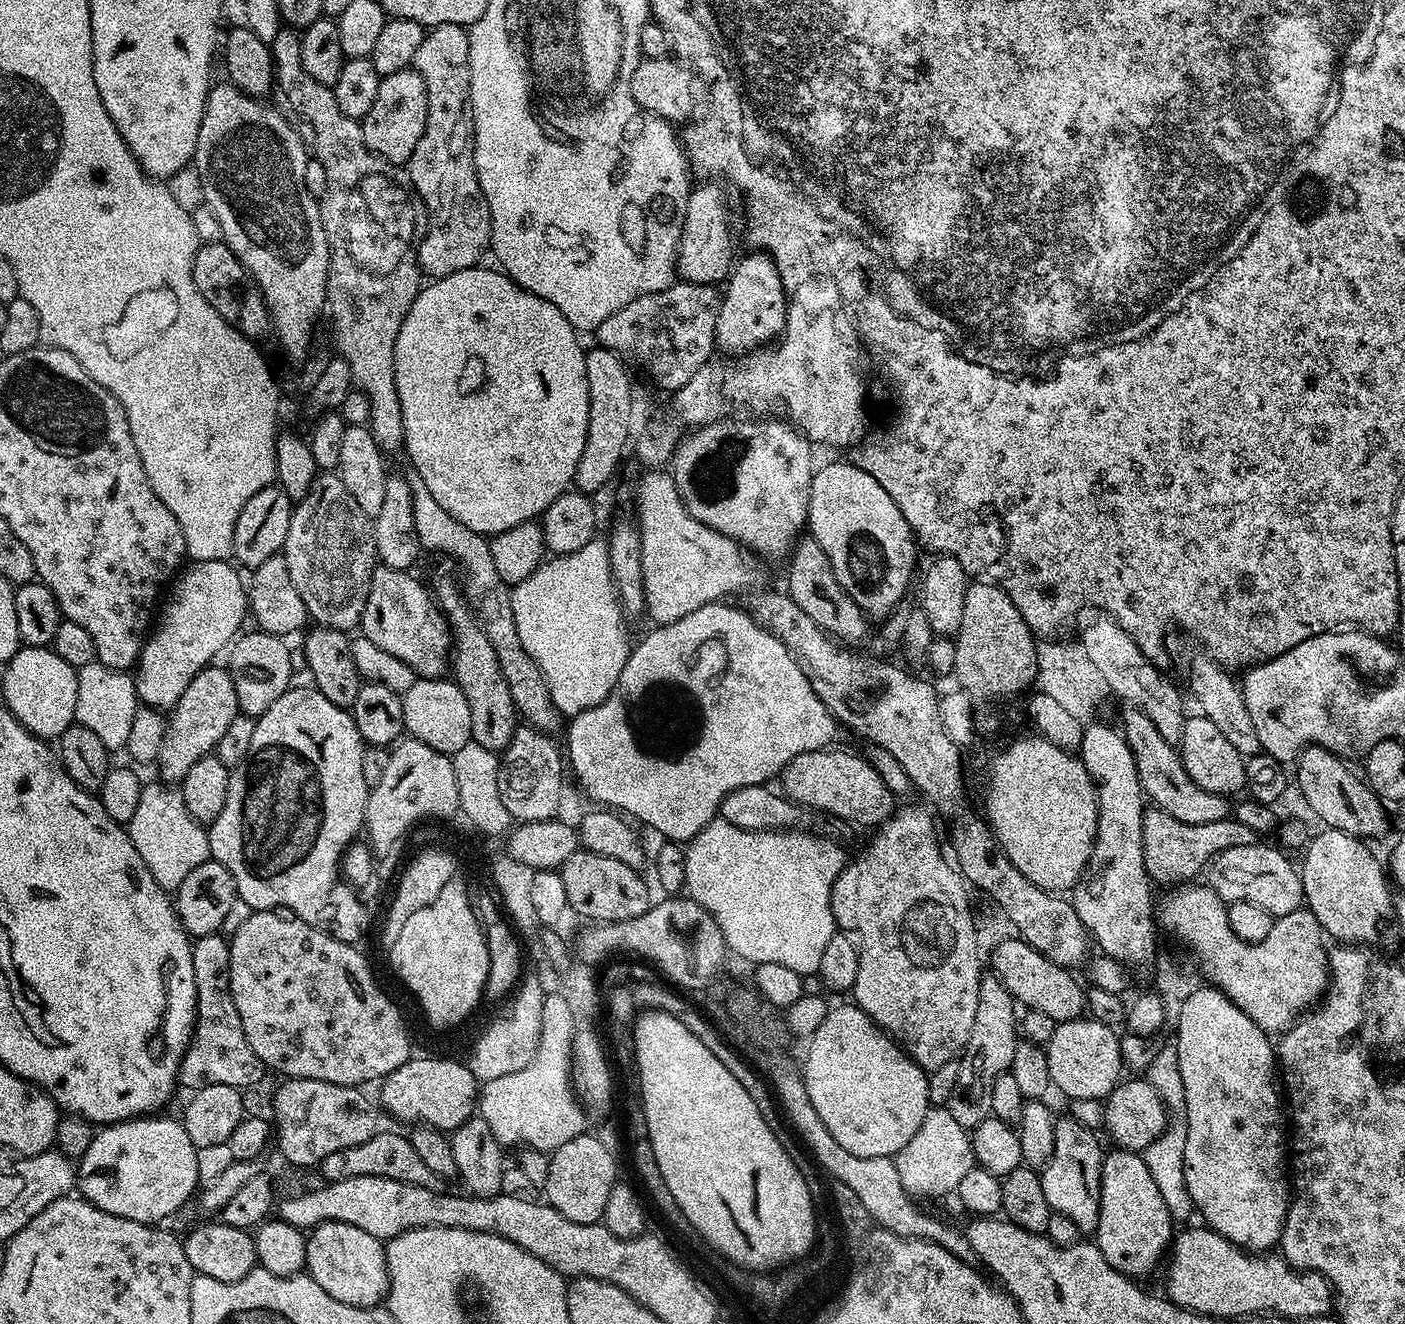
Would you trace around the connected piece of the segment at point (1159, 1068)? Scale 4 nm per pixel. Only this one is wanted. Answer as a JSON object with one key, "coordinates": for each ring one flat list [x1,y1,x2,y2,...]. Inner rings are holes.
{"coordinates":[[1164,1046,1156,1053,1154,1062,1150,1062,1146,1069,1146,1079,1149,1084,1156,1087,1157,1094,1164,1100,1164,1107,1170,1113,1170,1119,1164,1132,1142,1155,1154,1182,1158,1182,1158,1190,1162,1190,1162,1198,1172,1213,1173,1221,1180,1222,1188,1215,1193,1215,1194,1209,1184,1177,1184,1151,1188,1129,1188,1119,1184,1116,1186,1090,1182,1086,1182,1070,1178,1070,1178,1054,1175,1047]]}

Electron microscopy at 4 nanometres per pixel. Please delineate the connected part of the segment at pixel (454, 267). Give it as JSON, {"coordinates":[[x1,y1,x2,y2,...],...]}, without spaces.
{"coordinates":[[440,24,431,29,422,46,418,46,411,67,426,82,428,113,426,130,418,146,414,146,406,175,415,195,422,204,424,199,428,207,428,233,420,244,420,264,429,272,429,277,439,278,477,267,481,263,480,255,489,251,492,238,490,210,480,189,472,157,468,28,462,24]]}

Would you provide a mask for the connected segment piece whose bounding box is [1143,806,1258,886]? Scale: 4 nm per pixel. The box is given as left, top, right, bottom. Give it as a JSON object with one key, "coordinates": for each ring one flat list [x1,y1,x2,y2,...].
{"coordinates":[[1149,807,1143,818,1143,850,1144,865,1149,877,1155,883,1178,886,1193,880,1211,863,1222,850,1237,849,1238,846,1254,845,1258,842,1258,834,1248,826,1229,818,1222,822,1190,824,1179,822,1159,808]]}

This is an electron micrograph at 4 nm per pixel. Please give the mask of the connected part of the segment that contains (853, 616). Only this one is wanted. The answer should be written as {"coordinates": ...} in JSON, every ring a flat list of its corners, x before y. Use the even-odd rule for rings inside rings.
{"coordinates":[[801,535,792,547,787,564,786,591,793,602,800,607,802,614,810,614,810,618,814,618,814,622,818,622,818,626,823,628,829,636,839,638,841,641,860,640,867,634,869,617,848,597,846,590,842,590,838,578,834,578,834,570,822,546,818,546,818,542,812,535]]}

